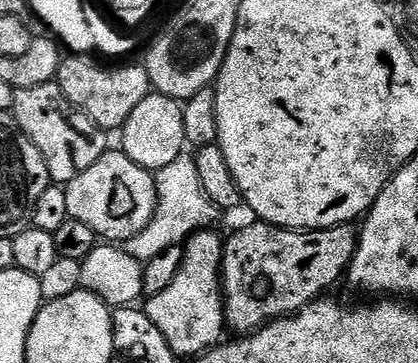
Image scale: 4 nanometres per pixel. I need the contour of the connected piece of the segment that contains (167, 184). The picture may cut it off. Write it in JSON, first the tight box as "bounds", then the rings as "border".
{"bounds":[124,151,220,263],"border":[[[184,151],[172,159],[168,167],[157,169],[154,182],[158,196],[156,211],[148,227],[124,245],[126,252],[143,263],[156,259],[156,255],[160,255],[160,251],[168,251],[168,247],[182,245],[192,234],[211,228],[215,224],[213,221],[220,217],[220,210],[210,202],[208,195],[204,195],[204,187],[200,187],[200,174],[196,172],[196,163],[189,152]]]}

